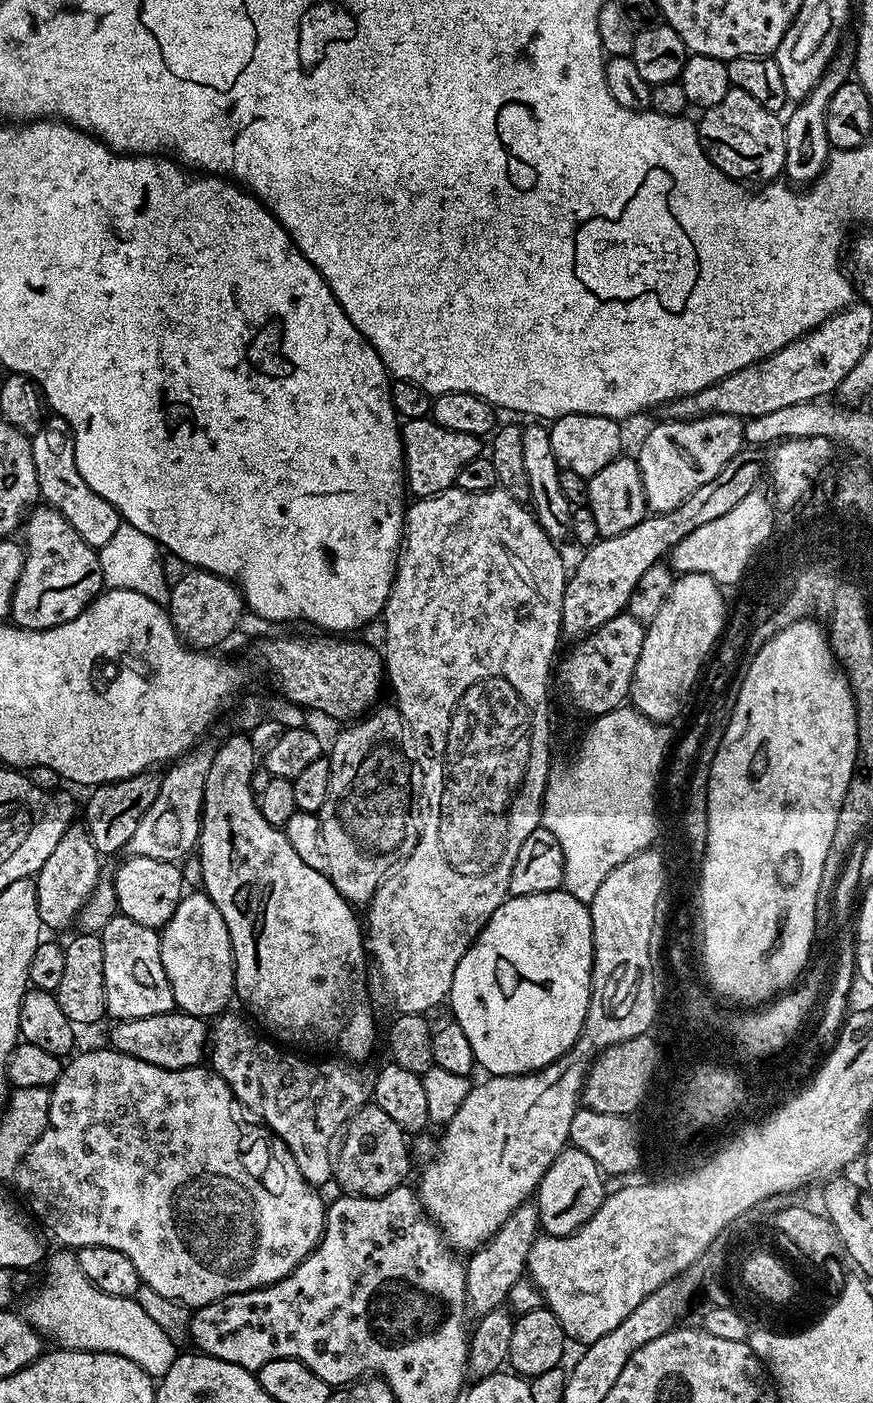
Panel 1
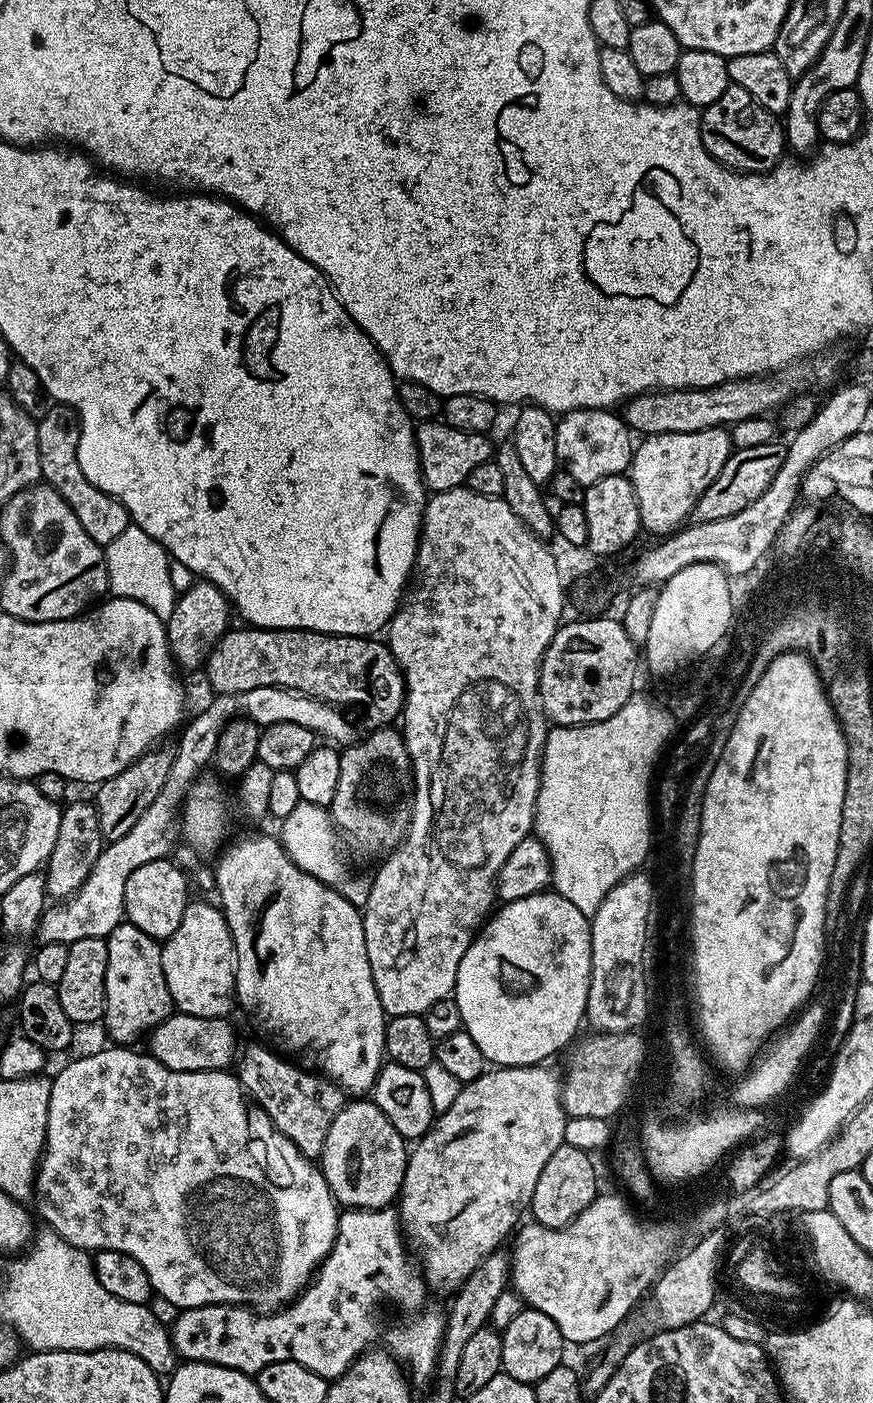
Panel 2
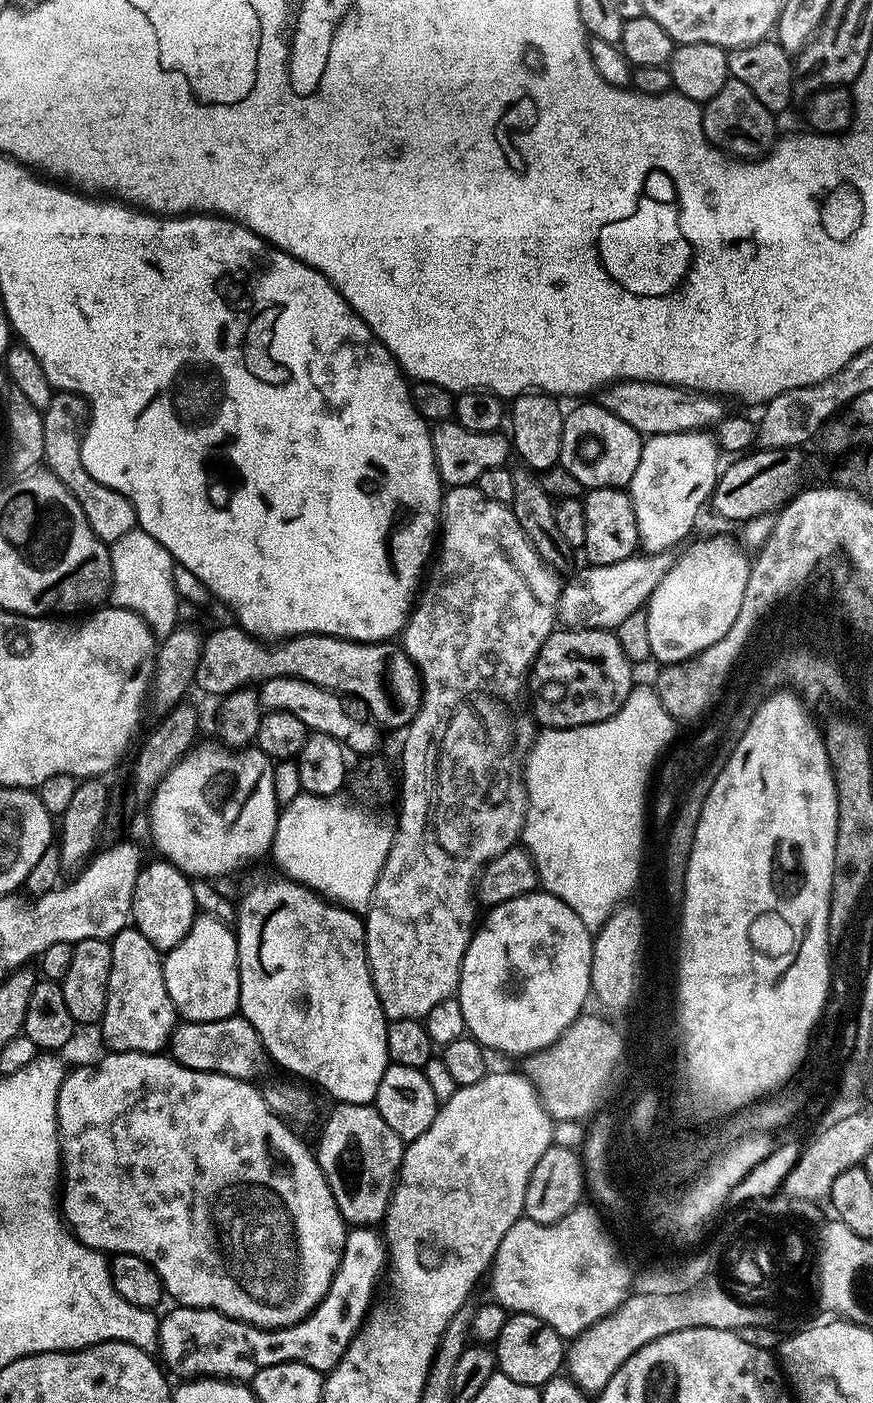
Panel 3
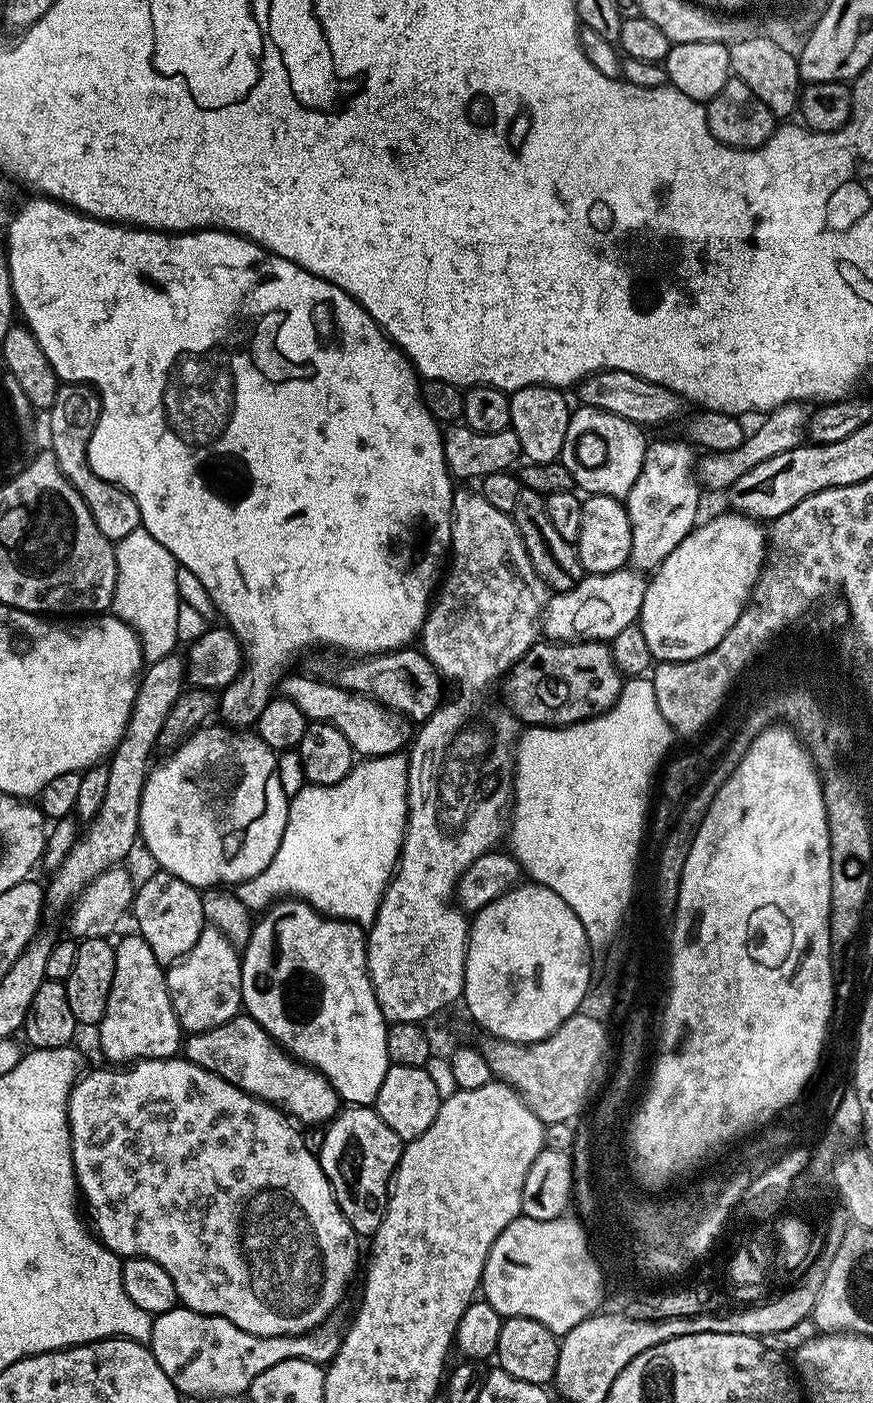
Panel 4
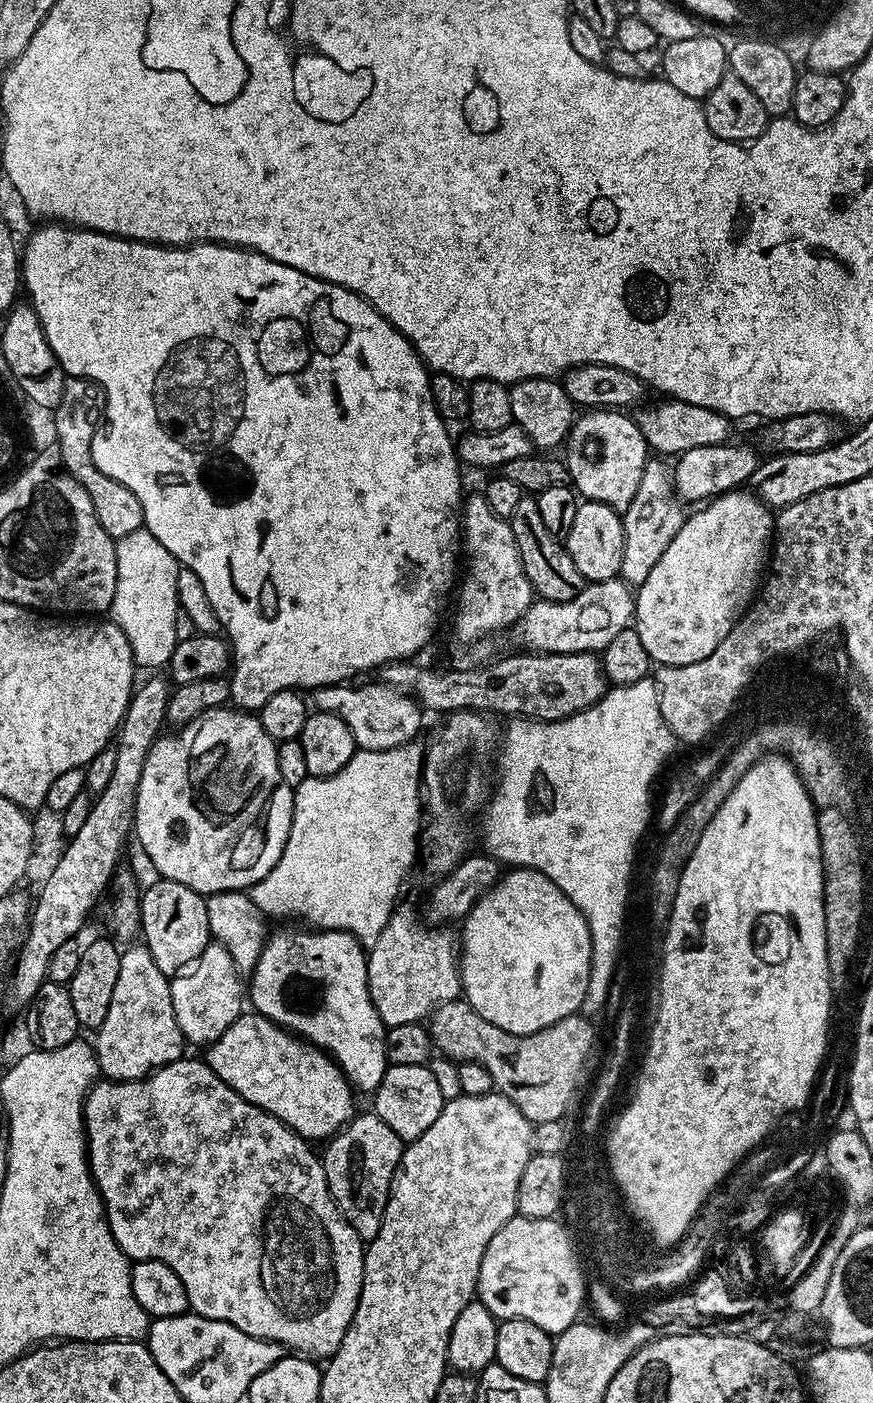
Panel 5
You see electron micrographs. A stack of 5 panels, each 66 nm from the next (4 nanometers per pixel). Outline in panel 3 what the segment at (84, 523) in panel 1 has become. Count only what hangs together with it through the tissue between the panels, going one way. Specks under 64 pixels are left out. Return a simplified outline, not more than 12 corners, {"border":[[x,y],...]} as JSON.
{"border":[[79,392],[43,409],[44,464],[110,546],[137,527],[136,507],[82,466],[90,415]]}

